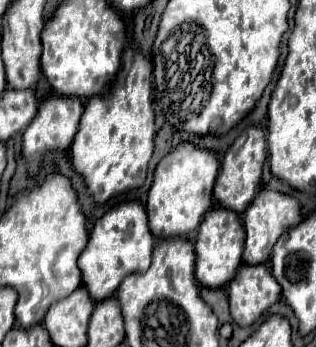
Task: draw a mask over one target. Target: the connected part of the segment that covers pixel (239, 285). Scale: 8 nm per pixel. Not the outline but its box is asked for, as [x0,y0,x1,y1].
[228,265,282,327]

